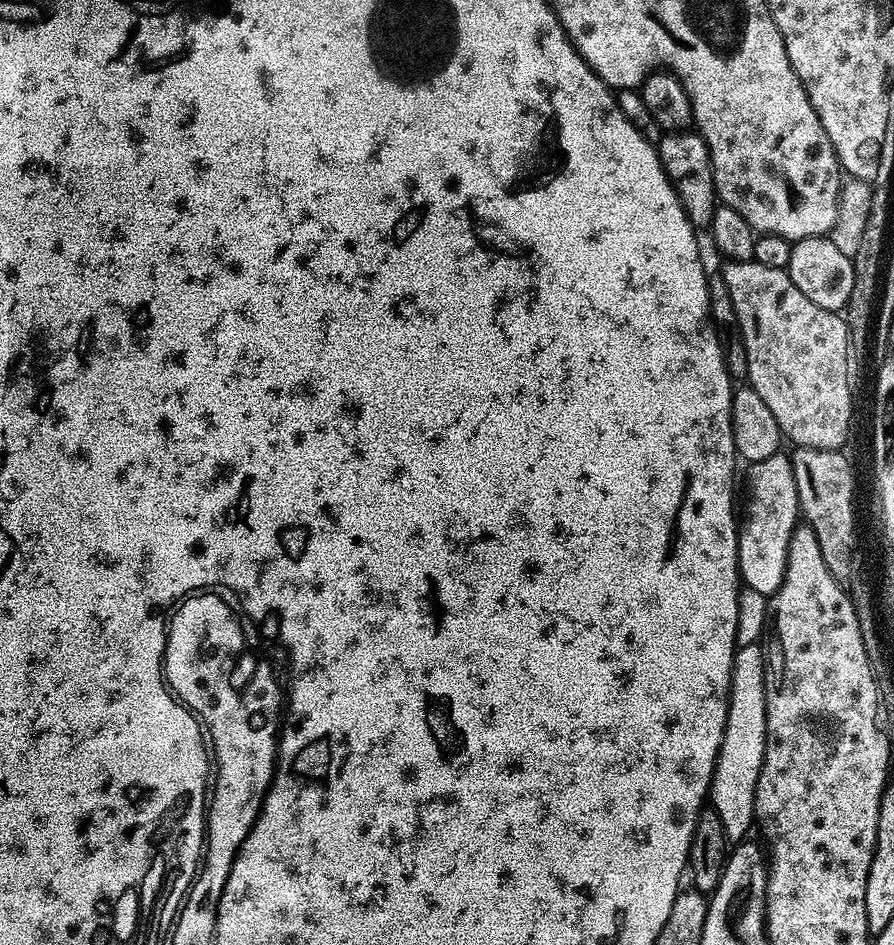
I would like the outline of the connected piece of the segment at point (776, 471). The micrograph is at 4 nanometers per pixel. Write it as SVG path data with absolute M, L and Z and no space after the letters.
M777 454L766 458L762 462L751 465L747 469L748 472L748 509L745 510L744 516L742 512L742 523L738 528L738 551L740 553L740 575L742 577L743 583L749 588L753 588L755 591L758 591L764 595L764 597L771 597L772 593L779 588L780 583L784 580L784 572L788 569L788 547L792 542L792 534L796 531L798 527L798 517L801 515L800 502L796 493L796 484L795 484L795 474L792 471L792 462L787 455Z

